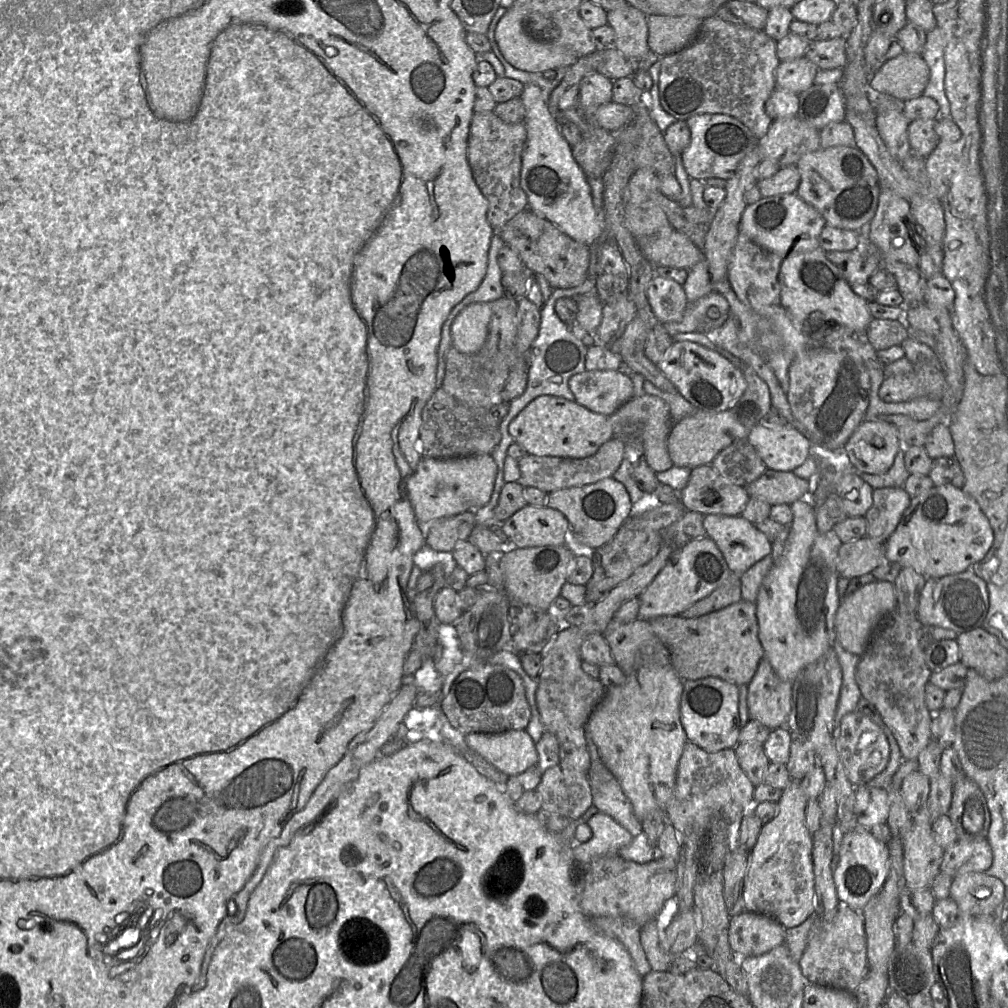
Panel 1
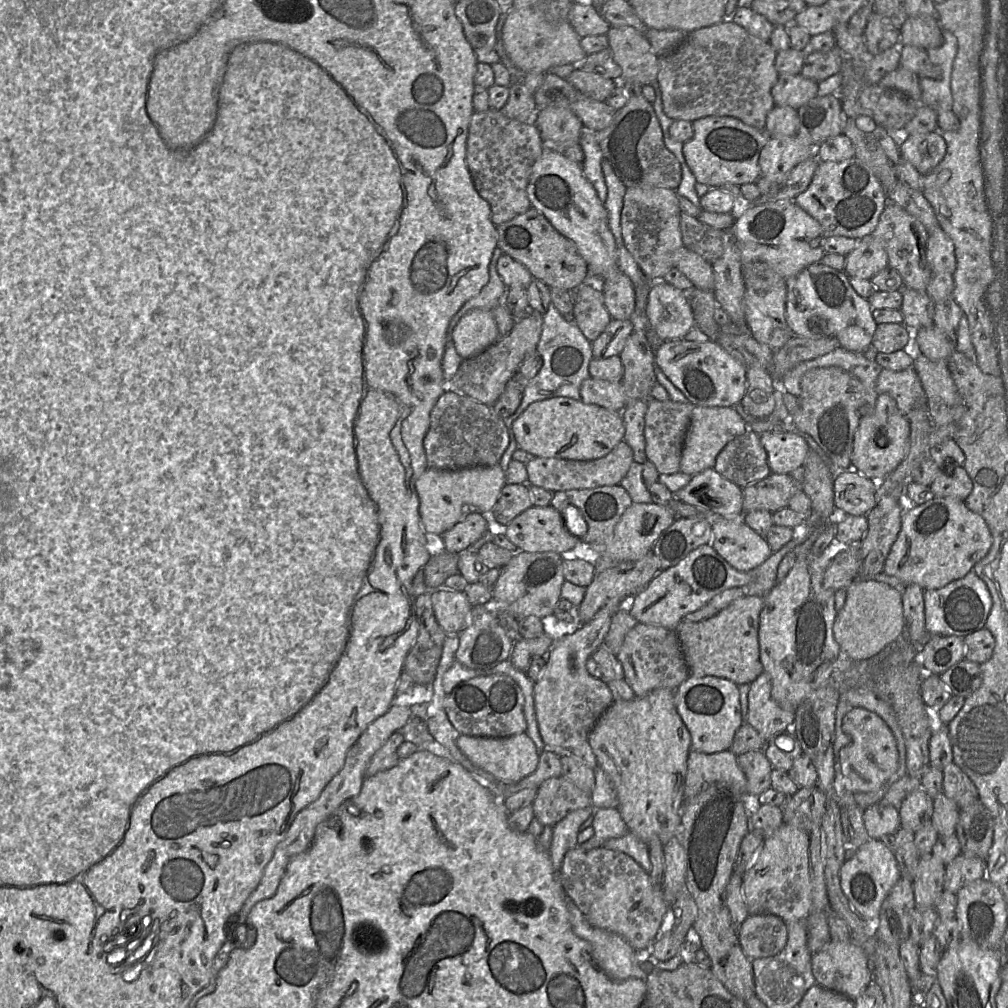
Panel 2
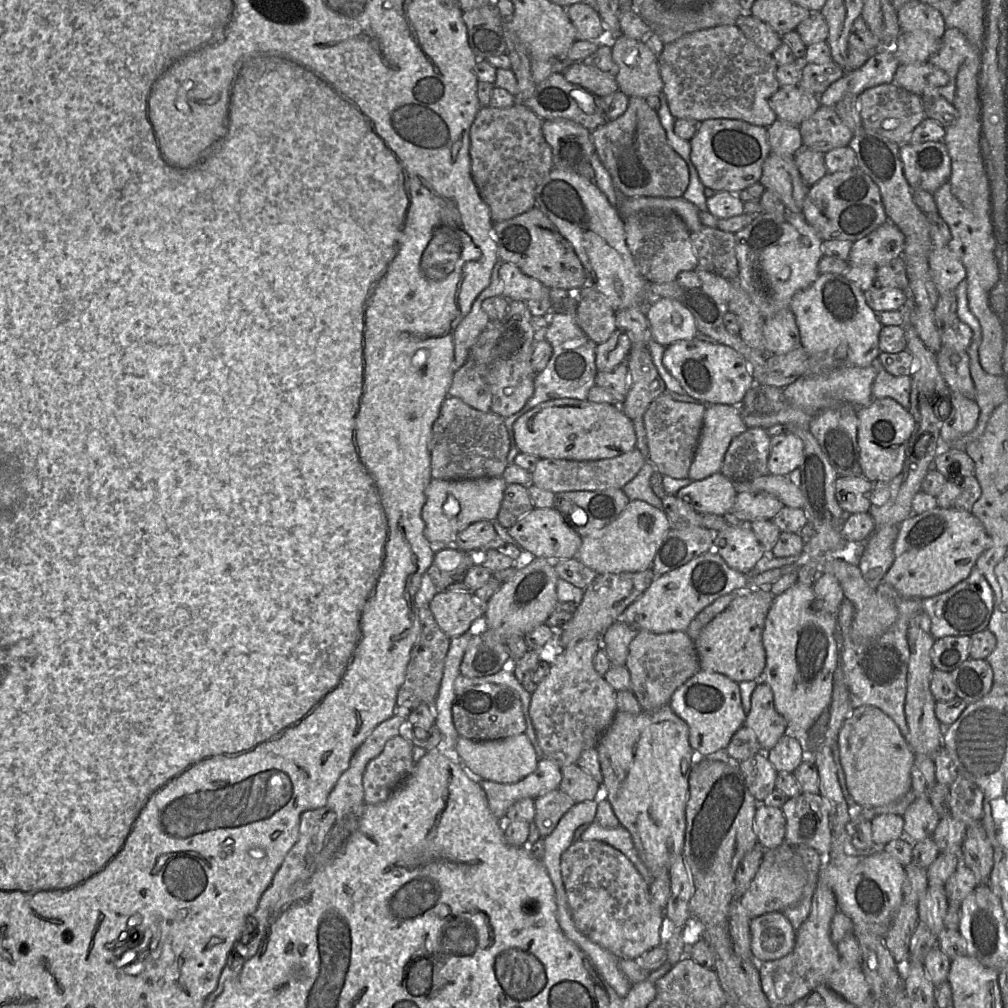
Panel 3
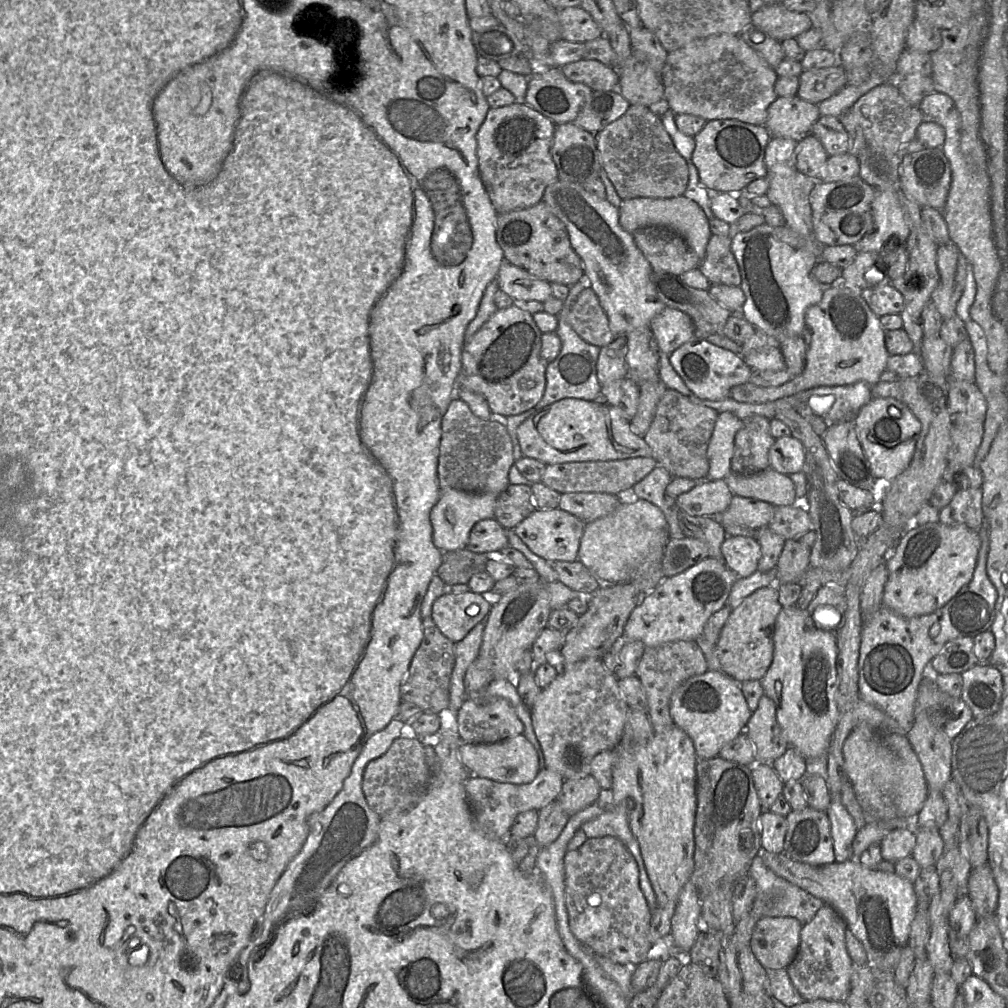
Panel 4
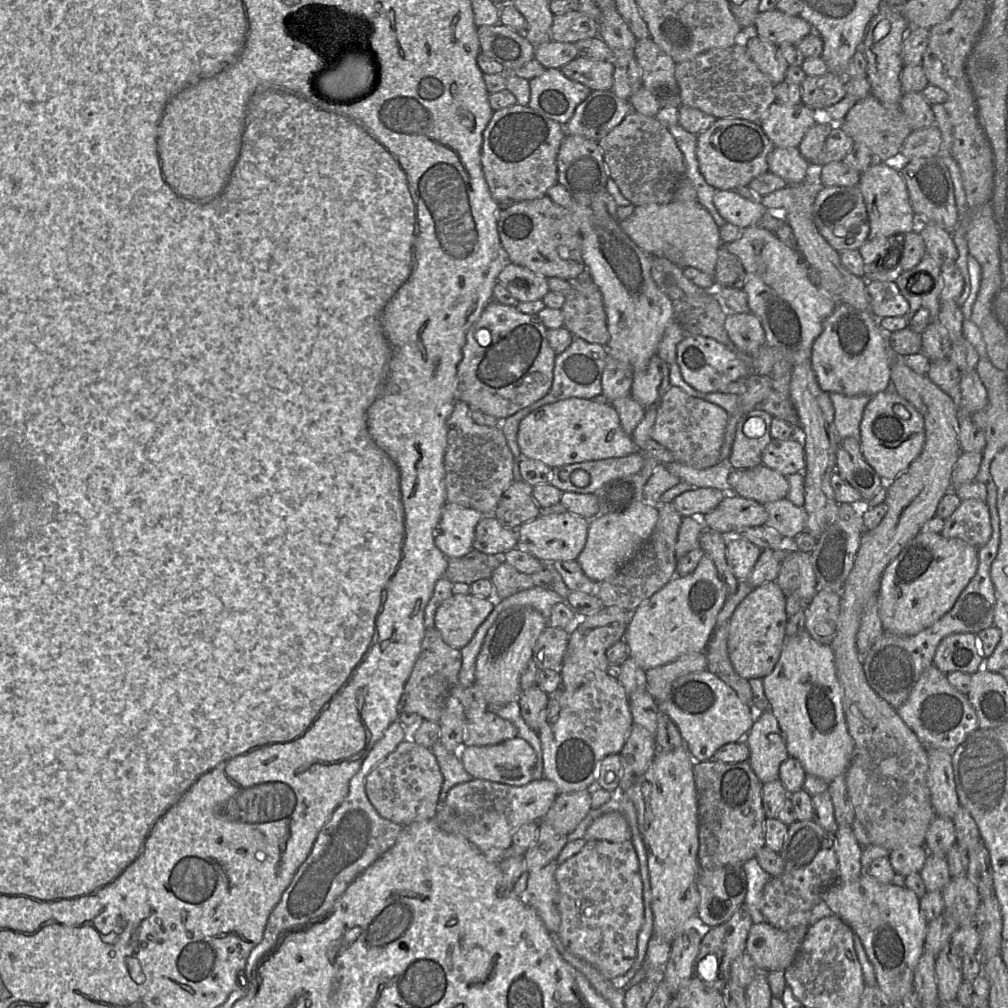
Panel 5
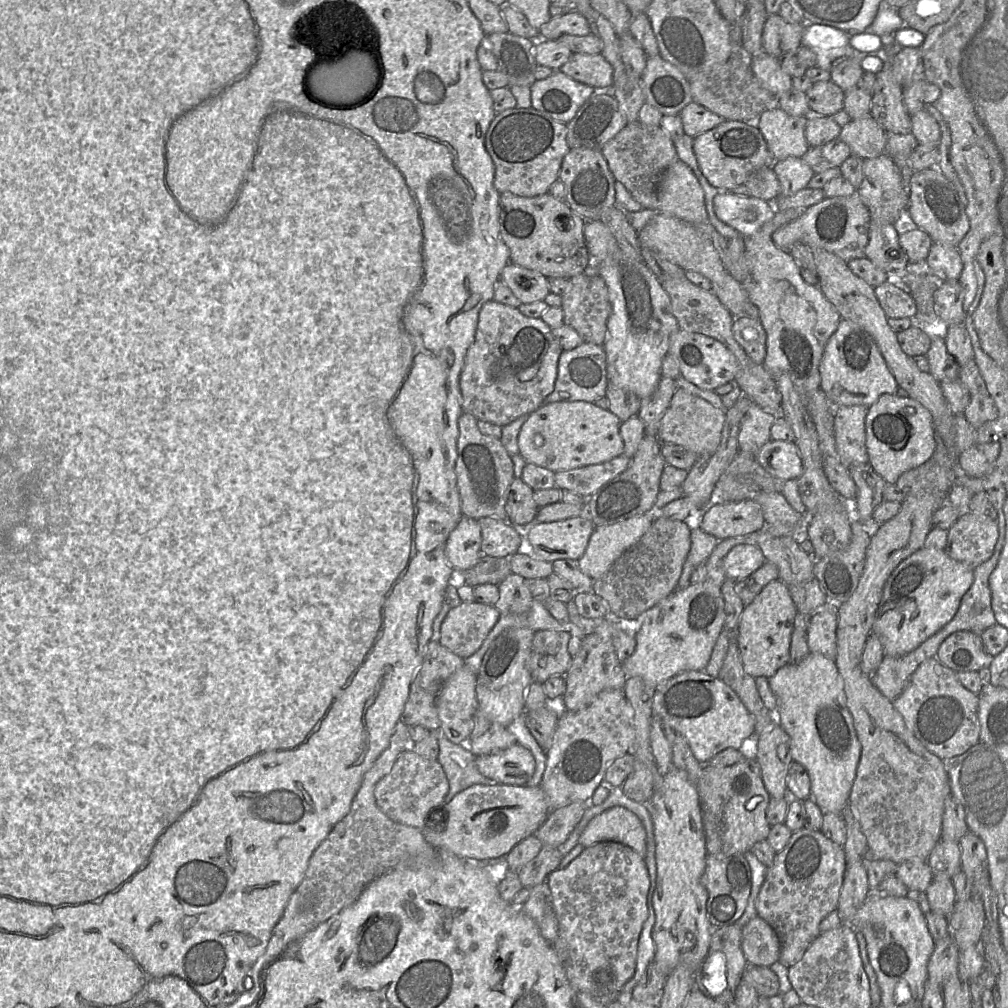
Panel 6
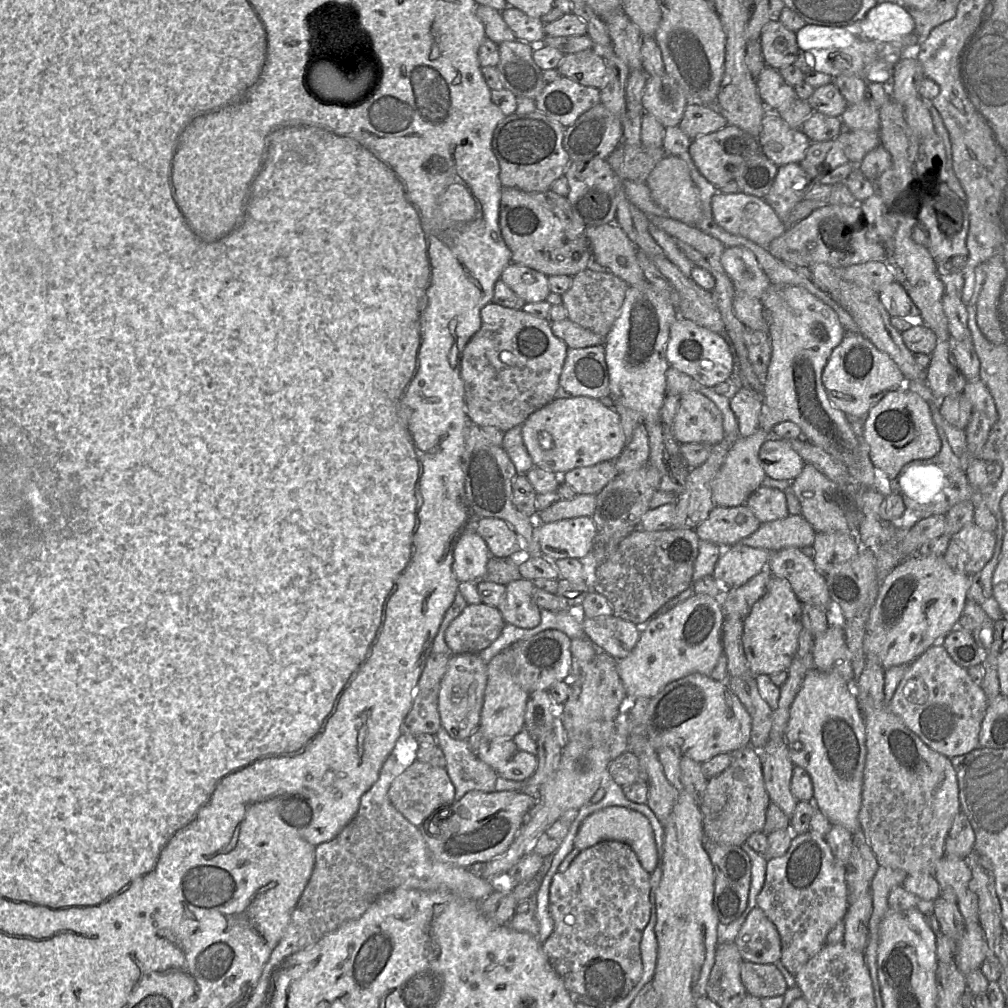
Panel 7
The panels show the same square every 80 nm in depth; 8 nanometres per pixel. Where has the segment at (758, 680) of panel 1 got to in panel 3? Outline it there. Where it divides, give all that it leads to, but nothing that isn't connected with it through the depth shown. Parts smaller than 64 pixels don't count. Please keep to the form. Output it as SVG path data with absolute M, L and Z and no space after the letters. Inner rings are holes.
M761 680L752 693L751 709L744 725L755 733L764 753L772 749L788 731L787 721L775 708L770 687Z

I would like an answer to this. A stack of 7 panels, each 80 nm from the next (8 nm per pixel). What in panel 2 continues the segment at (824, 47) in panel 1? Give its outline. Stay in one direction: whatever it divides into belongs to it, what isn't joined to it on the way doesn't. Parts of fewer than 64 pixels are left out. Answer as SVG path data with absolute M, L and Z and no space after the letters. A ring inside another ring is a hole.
M835 48L827 52L806 52L802 76L816 83L839 73L841 69L841 52Z

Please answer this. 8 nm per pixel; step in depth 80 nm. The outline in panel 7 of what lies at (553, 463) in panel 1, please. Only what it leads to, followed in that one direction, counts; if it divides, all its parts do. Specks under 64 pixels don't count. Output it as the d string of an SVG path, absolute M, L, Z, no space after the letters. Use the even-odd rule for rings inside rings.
M603 461L593 466L569 470L560 476L562 482L571 487L577 495L594 494L601 491L618 472L614 461Z

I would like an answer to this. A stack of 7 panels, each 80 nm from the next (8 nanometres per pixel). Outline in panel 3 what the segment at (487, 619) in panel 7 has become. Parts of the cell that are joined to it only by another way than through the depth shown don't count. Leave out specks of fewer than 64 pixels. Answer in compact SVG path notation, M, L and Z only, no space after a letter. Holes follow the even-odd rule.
M439 590L429 608L439 628L450 639L483 624L484 605L472 592Z

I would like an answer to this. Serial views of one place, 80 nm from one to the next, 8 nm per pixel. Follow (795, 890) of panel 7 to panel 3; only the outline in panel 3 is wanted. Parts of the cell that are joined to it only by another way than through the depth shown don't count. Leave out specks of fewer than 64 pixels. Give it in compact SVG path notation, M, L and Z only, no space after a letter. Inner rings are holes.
M801 792L788 798L781 810L786 820L785 842L807 846L828 857L833 831L825 799L820 794Z

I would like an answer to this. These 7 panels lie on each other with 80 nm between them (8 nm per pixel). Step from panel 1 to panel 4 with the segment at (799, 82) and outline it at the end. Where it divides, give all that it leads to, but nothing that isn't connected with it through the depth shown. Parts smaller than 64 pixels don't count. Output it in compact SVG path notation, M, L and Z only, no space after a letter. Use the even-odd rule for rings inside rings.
M777 97L768 108L764 125L771 136L800 141L810 134L811 128L820 114L818 105L794 97Z

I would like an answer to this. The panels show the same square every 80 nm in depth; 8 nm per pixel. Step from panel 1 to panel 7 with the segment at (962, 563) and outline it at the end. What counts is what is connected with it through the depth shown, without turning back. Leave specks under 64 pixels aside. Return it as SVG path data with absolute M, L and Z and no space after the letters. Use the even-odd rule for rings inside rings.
M918 555L904 559L879 586L878 596L870 611L863 640L865 656L876 656L883 669L909 665L934 643L955 629L967 601L971 577L954 571L944 556L921 557Z

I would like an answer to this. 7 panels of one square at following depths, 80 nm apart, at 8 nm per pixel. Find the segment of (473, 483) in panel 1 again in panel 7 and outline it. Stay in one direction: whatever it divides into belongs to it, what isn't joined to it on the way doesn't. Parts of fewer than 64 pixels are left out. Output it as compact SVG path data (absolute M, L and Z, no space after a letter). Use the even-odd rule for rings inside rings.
M464 531L453 552L453 572L459 582L477 583L486 573L491 556L484 540L476 531Z

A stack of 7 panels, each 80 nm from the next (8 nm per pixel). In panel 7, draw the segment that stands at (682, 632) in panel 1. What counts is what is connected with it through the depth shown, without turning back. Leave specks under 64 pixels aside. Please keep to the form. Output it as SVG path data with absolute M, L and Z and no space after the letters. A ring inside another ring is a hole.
M772 575L764 595L753 605L743 619L743 649L751 672L757 676L771 676L788 671L798 648L798 639L803 629L802 603L797 599L789 582Z

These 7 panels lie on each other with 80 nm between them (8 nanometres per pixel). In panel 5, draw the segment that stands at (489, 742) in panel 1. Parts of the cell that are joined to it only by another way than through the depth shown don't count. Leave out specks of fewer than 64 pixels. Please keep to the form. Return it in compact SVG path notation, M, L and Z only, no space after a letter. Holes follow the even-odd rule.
M520 737L491 746L464 746L459 755L465 770L475 779L510 786L524 786L533 781L536 754L529 743Z

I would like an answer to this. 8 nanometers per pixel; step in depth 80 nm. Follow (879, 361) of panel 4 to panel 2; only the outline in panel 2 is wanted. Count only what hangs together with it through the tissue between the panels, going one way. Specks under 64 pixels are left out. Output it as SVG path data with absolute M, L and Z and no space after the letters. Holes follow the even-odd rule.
M820 261L785 282L786 320L794 335L807 338L834 337L841 347L856 353L865 354L871 350L878 324L873 318L868 299L856 293L844 271L833 269Z

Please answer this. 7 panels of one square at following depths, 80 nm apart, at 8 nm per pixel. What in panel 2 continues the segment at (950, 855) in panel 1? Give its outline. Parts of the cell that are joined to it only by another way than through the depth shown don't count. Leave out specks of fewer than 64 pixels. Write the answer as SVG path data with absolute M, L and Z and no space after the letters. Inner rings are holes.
M960 853L945 866L944 888L956 894L962 887L985 876L987 862Z

